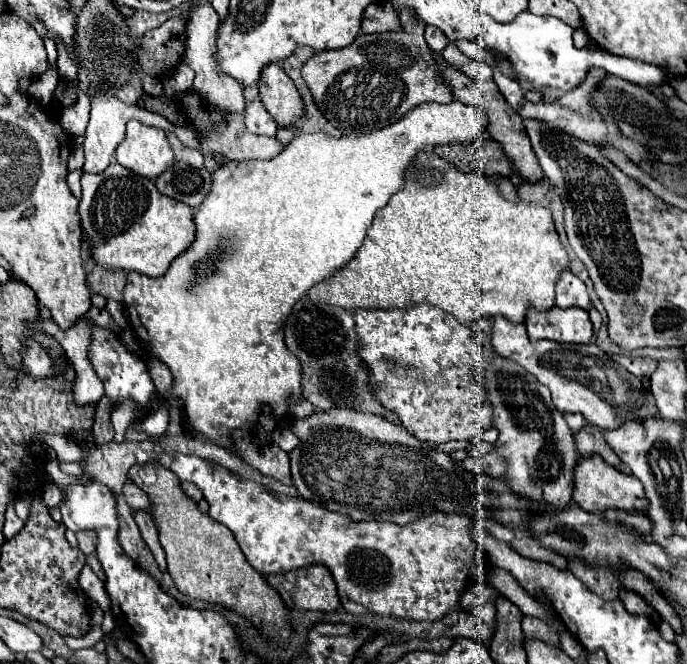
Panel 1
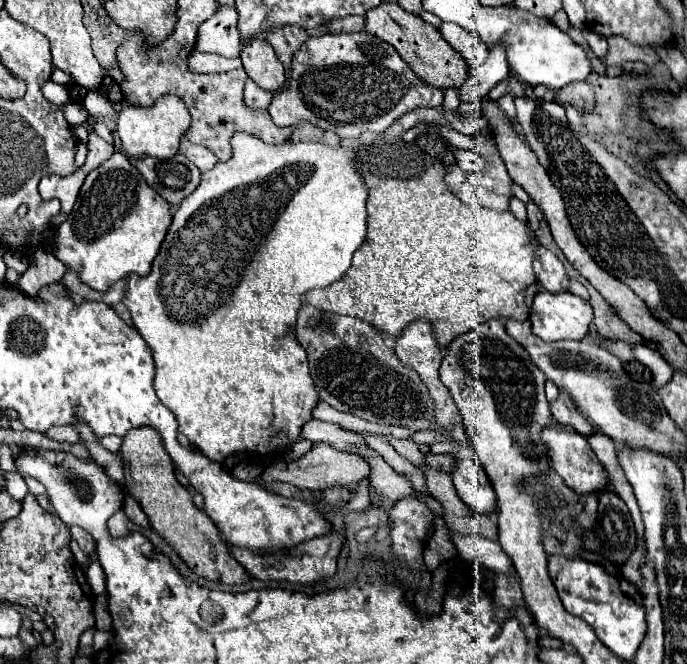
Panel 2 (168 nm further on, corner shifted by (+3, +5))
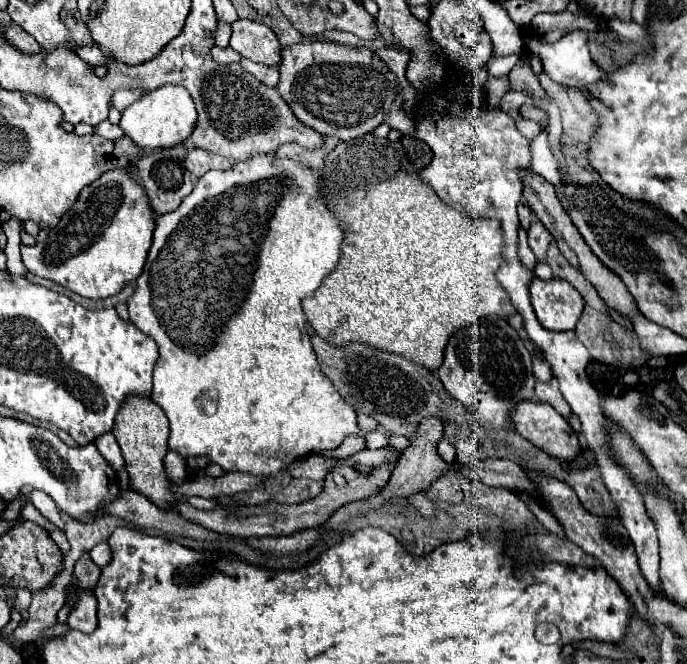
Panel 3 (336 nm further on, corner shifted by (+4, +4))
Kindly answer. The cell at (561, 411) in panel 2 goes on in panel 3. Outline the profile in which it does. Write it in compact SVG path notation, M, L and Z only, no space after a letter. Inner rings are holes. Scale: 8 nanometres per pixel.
M553 377L549 383L537 381L537 383L535 383L535 397L537 397L539 401L549 403L549 405L551 405L553 409L557 409L563 417L569 417L569 415L571 415L571 409L569 409L569 405L567 405L567 401L563 399L563 395L561 395L561 391L559 391L559 383L555 381L555 377Z

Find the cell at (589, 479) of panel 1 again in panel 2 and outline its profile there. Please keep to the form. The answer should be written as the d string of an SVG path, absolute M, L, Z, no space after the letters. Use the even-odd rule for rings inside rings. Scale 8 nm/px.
M554 424L552 428L544 430L542 436L548 446L548 454L552 458L554 470L562 476L562 480L566 482L566 486L570 490L574 490L576 494L594 494L594 492L602 492L608 488L610 478L608 478L604 466L600 464L600 460L596 458L596 454L590 450L588 438L584 438L578 432L574 432L572 428L566 428L560 424Z

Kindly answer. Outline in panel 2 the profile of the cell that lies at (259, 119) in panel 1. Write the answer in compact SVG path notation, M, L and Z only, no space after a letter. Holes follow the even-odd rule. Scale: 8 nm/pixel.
M248 78L246 88L244 88L244 104L248 104L248 106L254 108L254 110L268 110L270 102L272 102L272 92L262 90L260 86L256 86L256 84Z

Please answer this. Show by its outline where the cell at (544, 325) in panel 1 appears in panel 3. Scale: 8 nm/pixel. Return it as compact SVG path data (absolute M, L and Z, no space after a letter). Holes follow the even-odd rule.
M539 277L529 283L531 303L537 313L539 323L549 331L569 331L583 311L583 297L565 279L553 277L543 281Z

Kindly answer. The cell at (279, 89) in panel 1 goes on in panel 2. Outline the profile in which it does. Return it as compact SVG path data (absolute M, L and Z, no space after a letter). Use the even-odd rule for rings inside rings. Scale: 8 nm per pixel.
M258 38L258 40L250 40L248 44L242 46L242 64L246 74L264 90L276 94L280 90L284 90L286 86L286 70L280 64L280 60L276 58L272 46Z

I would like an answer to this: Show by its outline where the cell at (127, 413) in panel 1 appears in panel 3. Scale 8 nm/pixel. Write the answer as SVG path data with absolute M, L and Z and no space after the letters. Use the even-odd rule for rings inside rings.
M105 433L103 437L97 437L97 439L95 439L95 445L97 445L99 453L109 461L109 465L111 465L115 471L119 471L119 469L125 467L121 449L119 449L119 445L117 445L117 441L115 441L115 437L113 437L111 433Z

